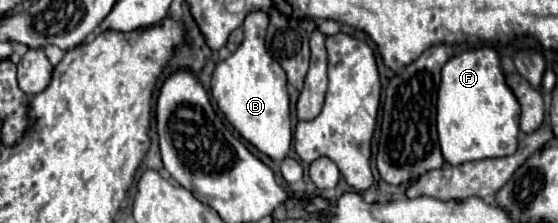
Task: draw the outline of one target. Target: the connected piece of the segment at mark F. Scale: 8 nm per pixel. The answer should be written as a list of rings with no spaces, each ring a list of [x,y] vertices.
[[[471,49],[445,63],[437,101],[437,131],[447,163],[461,165],[467,161],[515,153],[519,137],[519,113],[519,103],[505,83],[501,61],[495,49]]]

